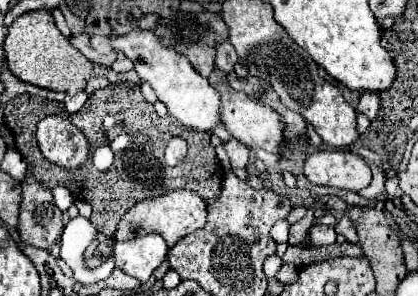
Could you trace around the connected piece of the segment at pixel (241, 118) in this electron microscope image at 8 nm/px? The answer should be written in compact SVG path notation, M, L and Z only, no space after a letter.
M215 69L209 75L209 83L221 95L221 123L227 127L227 131L231 133L231 137L239 139L241 143L245 143L251 149L259 147L259 149L265 149L269 153L277 153L277 149L281 149L283 123L281 123L281 117L273 109L269 109L269 107L265 107L265 105L249 99L241 91L233 91L229 87L229 83L227 83L227 73L223 73L221 69Z

